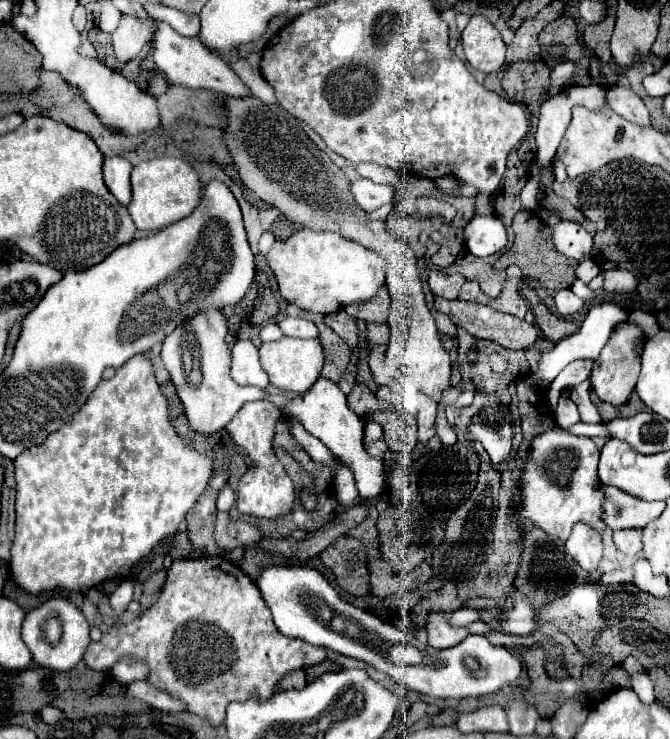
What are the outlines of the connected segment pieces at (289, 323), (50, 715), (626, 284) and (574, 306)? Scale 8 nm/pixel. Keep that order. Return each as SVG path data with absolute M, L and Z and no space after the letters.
M285 317L279 321L279 327L283 331L283 335L289 335L289 337L317 337L317 329L311 321L305 321L305 319L293 319L293 317Z
M45 705L41 711L39 711L39 717L43 717L45 723L57 723L59 719L63 719L63 711L61 709L55 709L51 705Z
M625 269L601 271L601 275L603 275L603 289L609 293L631 293L637 289L635 275Z
M563 289L555 295L555 307L561 315L573 315L577 311L581 311L583 307L583 299L579 299L577 295L573 295L569 289Z

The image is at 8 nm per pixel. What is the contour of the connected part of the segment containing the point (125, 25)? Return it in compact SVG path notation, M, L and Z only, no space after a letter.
M123 15L119 21L119 27L113 33L113 49L115 57L121 63L127 63L135 59L145 45L153 41L155 27L151 23L139 21L133 15Z

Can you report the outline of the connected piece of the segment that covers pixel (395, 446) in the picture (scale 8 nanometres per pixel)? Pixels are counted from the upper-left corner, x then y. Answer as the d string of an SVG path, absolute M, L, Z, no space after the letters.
M397 411L373 413L373 421L383 427L383 441L389 449L399 453L409 453L417 443L417 423L413 415L403 415Z

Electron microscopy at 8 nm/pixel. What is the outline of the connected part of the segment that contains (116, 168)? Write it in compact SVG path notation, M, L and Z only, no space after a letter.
M107 157L103 161L103 179L107 189L117 197L117 201L127 207L131 203L131 163L123 157Z

